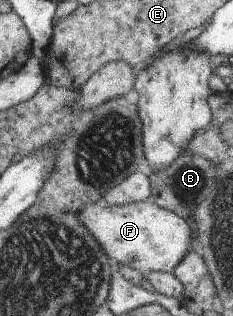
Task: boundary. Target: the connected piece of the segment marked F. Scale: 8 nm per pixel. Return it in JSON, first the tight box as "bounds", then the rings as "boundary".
{"bounds":[77,200,195,275],"boundary":[[[150,200],[132,202],[123,206],[110,206],[104,201],[90,202],[83,205],[83,208],[77,213],[77,217],[90,230],[90,233],[93,233],[98,245],[102,246],[115,264],[131,267],[144,275],[157,271],[173,273],[174,268],[191,250],[192,235],[195,236],[195,232],[186,225],[186,219],[182,219],[172,210],[164,209]]]}

